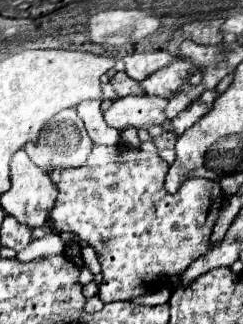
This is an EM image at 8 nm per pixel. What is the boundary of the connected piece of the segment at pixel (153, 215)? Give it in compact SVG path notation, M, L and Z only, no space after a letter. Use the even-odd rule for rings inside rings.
M93 146L89 160L81 168L55 168L49 176L59 188L59 196L51 210L55 230L73 232L81 240L87 240L95 248L101 262L103 282L99 286L99 298L107 302L131 300L149 292L163 280L183 274L193 260L207 252L211 232L219 214L225 208L225 196L219 182L211 180L187 180L177 194L169 194L163 188L169 164L159 154L149 154L139 148L117 146Z

